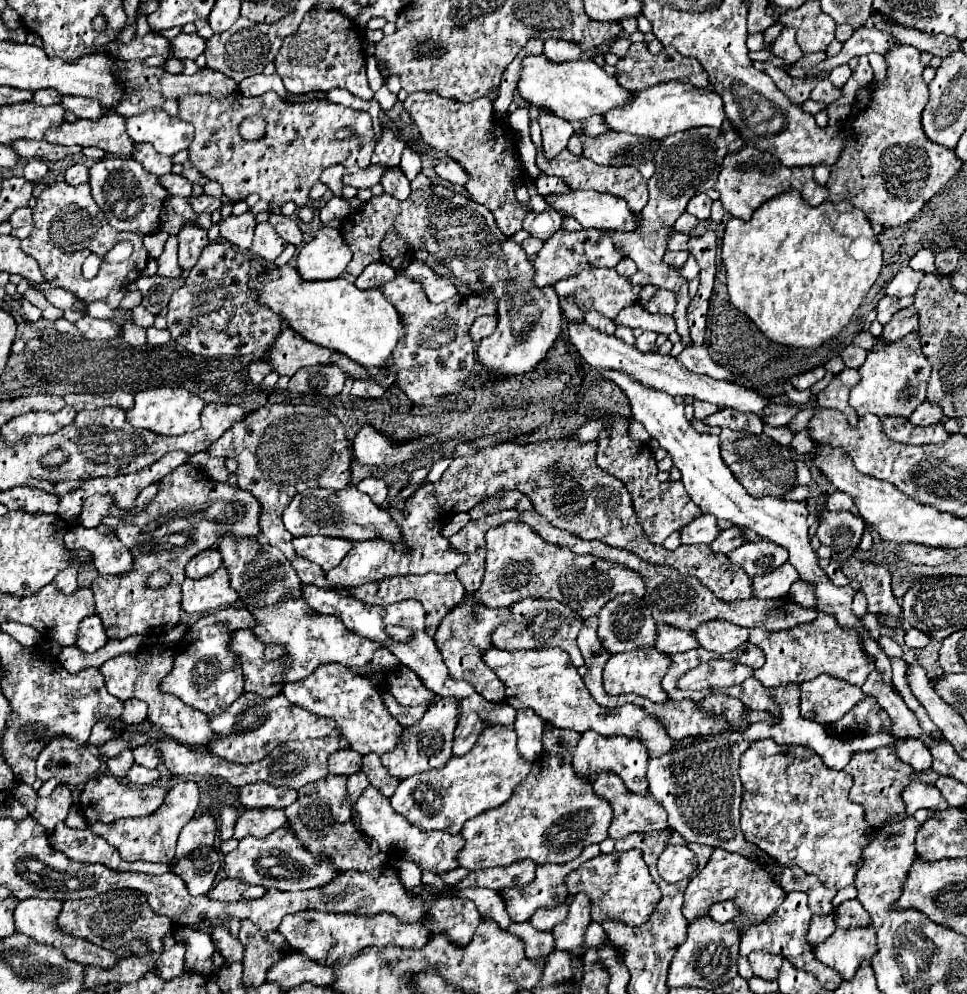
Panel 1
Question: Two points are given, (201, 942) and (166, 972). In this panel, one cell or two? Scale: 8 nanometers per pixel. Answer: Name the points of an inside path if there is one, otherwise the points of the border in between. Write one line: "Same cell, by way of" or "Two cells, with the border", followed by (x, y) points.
Two cells, with the border (172, 930), (175, 932), (176, 938), (180, 940), (181, 943), (185, 943), (185, 971)

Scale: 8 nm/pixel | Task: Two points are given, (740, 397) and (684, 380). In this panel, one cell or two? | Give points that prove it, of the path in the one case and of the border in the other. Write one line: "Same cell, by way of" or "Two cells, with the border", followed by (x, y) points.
Same cell, by way of (712, 394)

